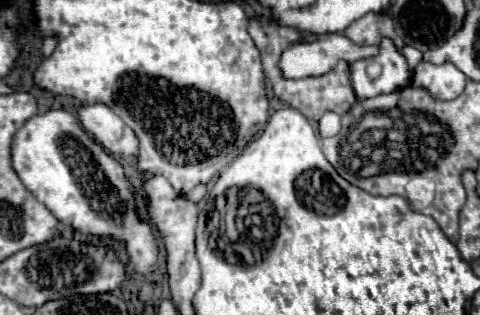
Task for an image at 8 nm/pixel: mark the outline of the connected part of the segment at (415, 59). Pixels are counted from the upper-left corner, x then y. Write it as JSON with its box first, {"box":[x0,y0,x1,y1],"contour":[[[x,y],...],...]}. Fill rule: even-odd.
{"box":[400,46,422,68],"contour":[[[404,46],[404,48],[400,48],[400,54],[404,54],[404,58],[408,60],[408,66],[412,66],[412,68],[416,68],[418,62],[422,60],[422,52],[416,50],[416,48],[412,48],[412,46]]]}

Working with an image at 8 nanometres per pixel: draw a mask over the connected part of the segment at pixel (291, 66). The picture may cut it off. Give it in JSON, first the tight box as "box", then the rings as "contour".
{"box":[280,34,378,78],"contour":[[[328,34],[316,42],[306,42],[306,44],[294,44],[288,48],[282,58],[280,58],[280,70],[286,78],[306,78],[306,76],[322,76],[328,70],[334,68],[338,60],[346,60],[348,64],[362,60],[362,58],[372,58],[378,54],[378,46],[356,46],[352,40],[348,40],[344,34]]]}

